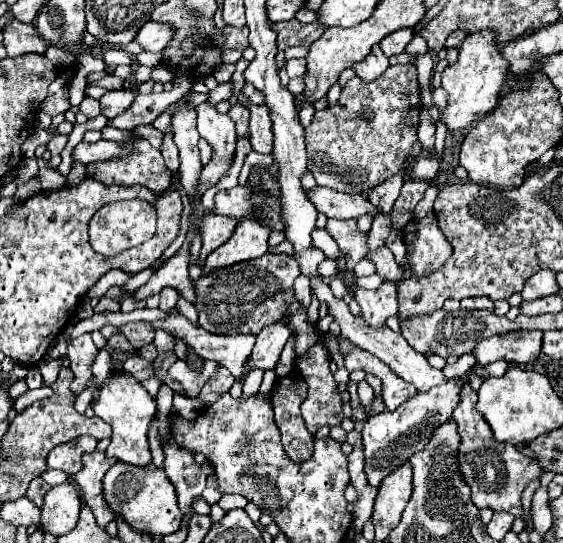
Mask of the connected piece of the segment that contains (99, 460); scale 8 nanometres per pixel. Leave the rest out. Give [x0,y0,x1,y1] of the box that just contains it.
[73,451,117,527]

